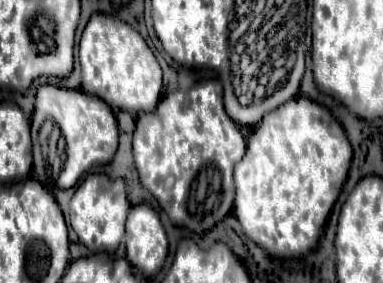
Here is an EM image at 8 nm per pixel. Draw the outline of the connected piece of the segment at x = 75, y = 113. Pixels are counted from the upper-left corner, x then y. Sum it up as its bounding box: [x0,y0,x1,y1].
[31,85,117,189]

